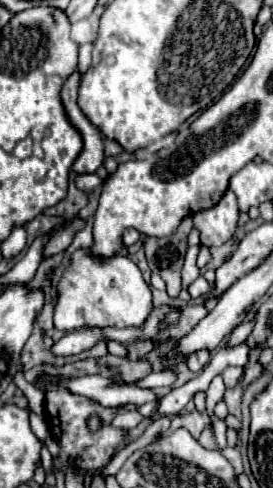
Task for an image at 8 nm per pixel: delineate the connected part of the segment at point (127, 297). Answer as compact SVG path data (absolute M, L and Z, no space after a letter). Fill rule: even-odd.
M79 248L71 254L67 268L57 282L57 302L53 310L55 328L71 332L85 326L141 326L153 308L149 286L139 268L123 254L99 258L91 248Z

